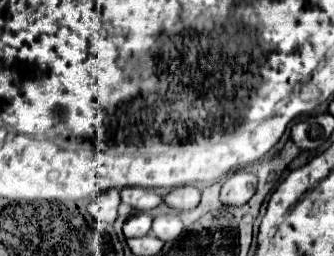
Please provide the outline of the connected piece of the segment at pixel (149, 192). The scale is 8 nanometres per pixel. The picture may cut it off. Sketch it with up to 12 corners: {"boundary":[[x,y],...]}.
{"boundary":[[127,187],[121,201],[139,211],[151,211],[161,203],[153,189]]}

